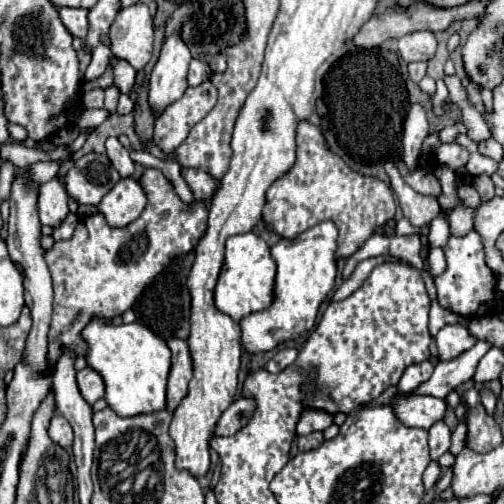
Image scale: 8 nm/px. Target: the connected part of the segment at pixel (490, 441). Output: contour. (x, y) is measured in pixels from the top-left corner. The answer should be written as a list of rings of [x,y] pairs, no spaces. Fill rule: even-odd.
[[[460,393],[460,401],[467,411],[467,447],[477,453],[487,453],[503,443],[501,429],[493,417],[483,411],[483,405],[469,409],[464,395]]]

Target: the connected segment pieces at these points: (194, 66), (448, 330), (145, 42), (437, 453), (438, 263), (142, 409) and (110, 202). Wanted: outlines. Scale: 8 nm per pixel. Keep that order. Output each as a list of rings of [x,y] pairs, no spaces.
[[[193,59],[191,61],[191,67],[189,67],[189,85],[195,87],[195,85],[201,85],[203,81],[207,81],[211,75],[211,69],[207,63],[199,61],[199,59]]]
[[[461,323],[445,325],[435,337],[439,359],[449,361],[453,357],[459,357],[467,349],[471,349],[475,345],[475,341],[477,339],[469,333],[469,329],[465,325],[461,325]]]
[[[145,3],[125,7],[111,25],[111,51],[141,71],[153,55],[153,19]]]
[[[437,421],[431,429],[429,429],[429,449],[431,449],[431,459],[439,459],[445,451],[449,451],[449,437],[451,431],[443,421]]]
[[[431,249],[429,251],[429,257],[427,257],[427,263],[429,263],[429,269],[431,269],[433,277],[441,275],[445,271],[445,255],[443,255],[443,249]]]
[[[93,317],[81,331],[87,343],[87,365],[105,381],[105,401],[119,417],[153,413],[167,407],[165,387],[171,367],[171,351],[167,343],[139,323],[113,325],[109,319]]]
[[[131,177],[121,179],[97,205],[99,213],[105,215],[109,227],[125,227],[135,221],[145,209],[147,197],[139,183]]]

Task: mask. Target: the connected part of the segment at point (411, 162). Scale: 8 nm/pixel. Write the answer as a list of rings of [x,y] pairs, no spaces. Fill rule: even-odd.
[[[419,103],[409,107],[407,119],[403,123],[403,161],[409,171],[417,169],[419,155],[421,155],[421,143],[429,135],[429,125],[425,111]]]

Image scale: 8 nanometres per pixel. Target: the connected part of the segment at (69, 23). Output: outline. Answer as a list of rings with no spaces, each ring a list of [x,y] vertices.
[[[61,7],[59,9],[59,19],[61,23],[65,25],[65,29],[79,37],[79,39],[85,39],[87,35],[87,9],[73,9],[73,7]]]

